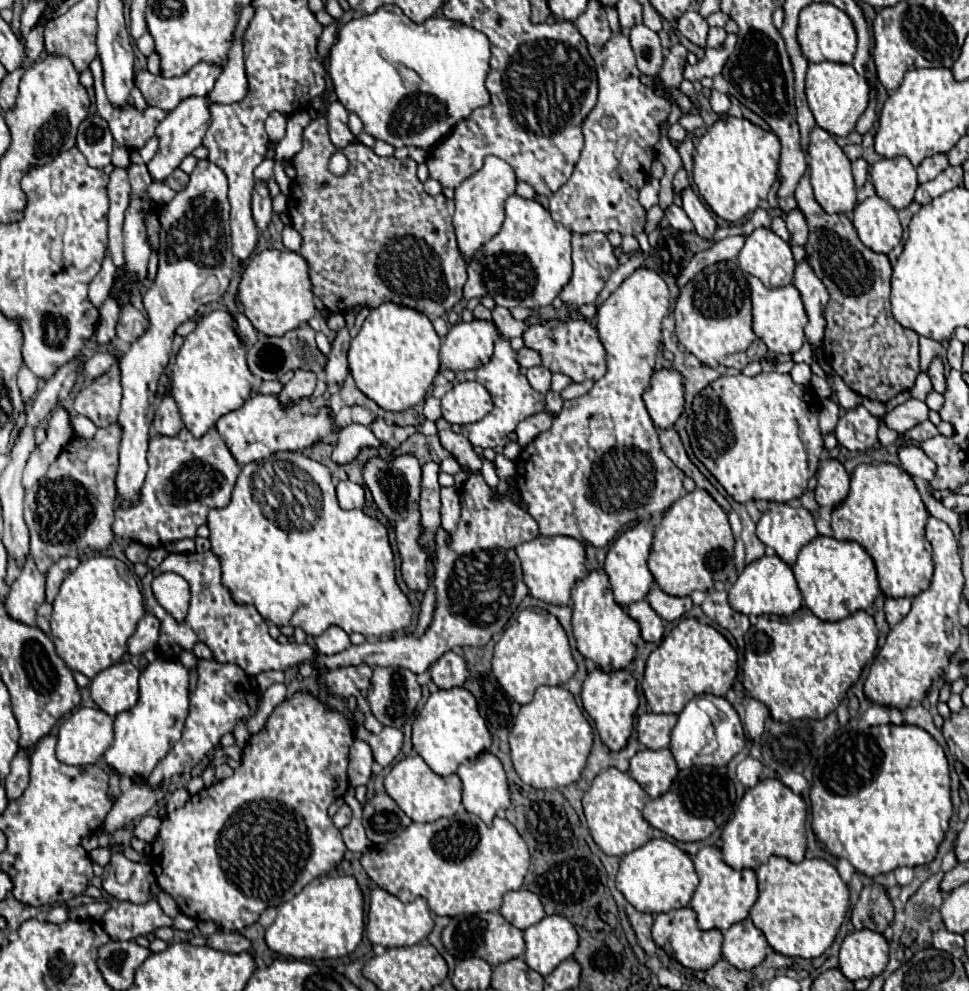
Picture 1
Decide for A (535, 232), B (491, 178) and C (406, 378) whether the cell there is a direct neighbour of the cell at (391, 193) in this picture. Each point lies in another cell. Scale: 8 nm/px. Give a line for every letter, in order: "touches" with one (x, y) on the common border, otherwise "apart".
A: touches (466, 276)
B: touches (455, 234)
C: touches (405, 307)

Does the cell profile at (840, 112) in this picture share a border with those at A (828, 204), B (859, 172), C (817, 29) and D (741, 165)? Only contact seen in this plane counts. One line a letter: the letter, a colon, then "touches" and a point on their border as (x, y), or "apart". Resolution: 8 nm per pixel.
A: touches (825, 130)
B: apart
C: touches (831, 61)
D: apart

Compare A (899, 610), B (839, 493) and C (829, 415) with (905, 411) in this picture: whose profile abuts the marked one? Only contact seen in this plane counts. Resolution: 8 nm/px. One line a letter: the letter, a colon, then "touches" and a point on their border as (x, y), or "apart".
A: apart
B: apart
C: apart

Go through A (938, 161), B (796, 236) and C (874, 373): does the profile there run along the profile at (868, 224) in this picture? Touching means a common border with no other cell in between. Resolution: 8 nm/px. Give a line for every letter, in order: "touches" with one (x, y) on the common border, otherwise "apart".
A: apart
B: apart
C: touches (863, 243)

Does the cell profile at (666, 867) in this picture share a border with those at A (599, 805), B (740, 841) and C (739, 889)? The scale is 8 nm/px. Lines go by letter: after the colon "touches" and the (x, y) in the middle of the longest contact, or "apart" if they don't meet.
A: touches (638, 847)
B: apart
C: touches (698, 880)

